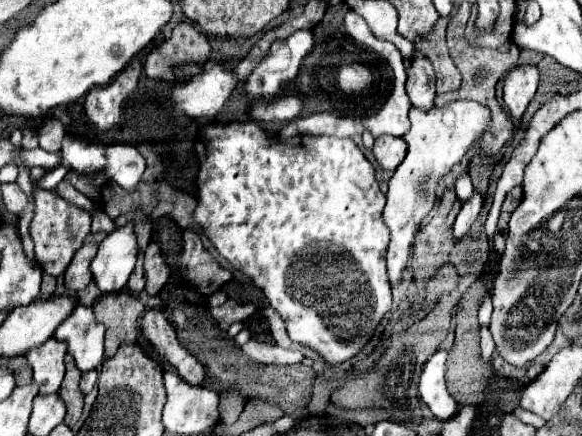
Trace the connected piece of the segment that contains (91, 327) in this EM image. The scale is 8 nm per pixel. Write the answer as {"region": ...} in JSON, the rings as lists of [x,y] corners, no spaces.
{"region":[[[81,305],[55,331],[55,339],[67,343],[67,351],[73,353],[81,373],[97,369],[103,363],[103,335],[103,325],[95,323],[91,309]]]}

